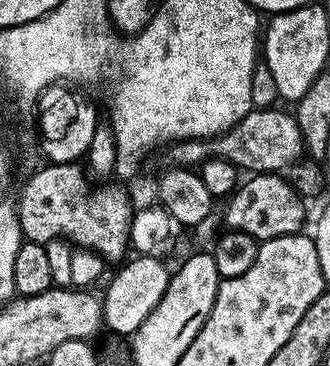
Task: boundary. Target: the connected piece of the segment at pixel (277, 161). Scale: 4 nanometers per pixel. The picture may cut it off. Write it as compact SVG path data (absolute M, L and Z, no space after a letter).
M278 107L248 112L234 128L211 139L180 140L174 145L174 163L179 166L198 166L204 160L222 158L247 174L279 174L304 155L303 135L290 111L278 112Z

